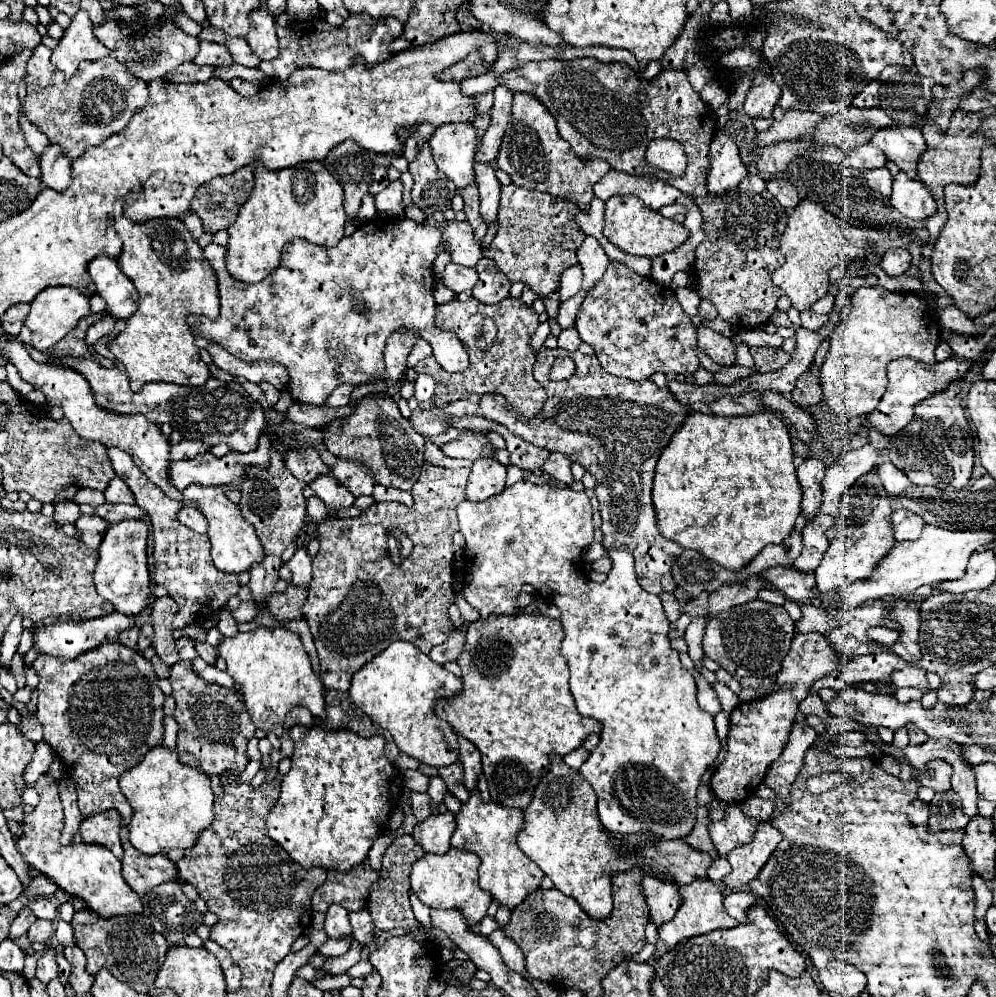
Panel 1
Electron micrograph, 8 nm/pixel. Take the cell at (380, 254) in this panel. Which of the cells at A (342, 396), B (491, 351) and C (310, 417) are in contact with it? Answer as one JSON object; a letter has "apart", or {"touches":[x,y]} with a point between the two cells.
{"A":{"touches":[335,388]},"B":{"touches":[458,338]},"C":{"touches":[308,404]}}

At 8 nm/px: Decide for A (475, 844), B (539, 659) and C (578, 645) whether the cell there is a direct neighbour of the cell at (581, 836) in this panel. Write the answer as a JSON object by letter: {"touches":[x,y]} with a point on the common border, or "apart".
{"A":{"touches":[522,850]},"B":{"touches":[543,774]},"C":{"touches":[596,799]}}

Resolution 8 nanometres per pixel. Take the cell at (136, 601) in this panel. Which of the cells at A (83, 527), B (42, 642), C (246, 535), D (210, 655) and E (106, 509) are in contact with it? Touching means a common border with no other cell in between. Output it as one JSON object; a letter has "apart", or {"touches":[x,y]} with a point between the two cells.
{"A":{"touches":[102,537]},"B":{"touches":[123,613]},"C":"apart","D":"apart","E":{"touches":[126,519]}}

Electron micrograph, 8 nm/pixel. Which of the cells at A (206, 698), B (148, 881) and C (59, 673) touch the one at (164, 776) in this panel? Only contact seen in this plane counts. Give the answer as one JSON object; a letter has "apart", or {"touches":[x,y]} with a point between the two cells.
{"A":{"touches":[188,764]},"B":{"touches":[139,850]},"C":{"touches":[126,771]}}

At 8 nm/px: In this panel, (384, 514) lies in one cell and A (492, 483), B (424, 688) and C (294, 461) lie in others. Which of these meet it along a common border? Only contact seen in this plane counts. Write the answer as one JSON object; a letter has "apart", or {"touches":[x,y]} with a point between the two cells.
{"A":{"touches":[466,484]},"B":{"touches":[382,651]},"C":"apart"}

